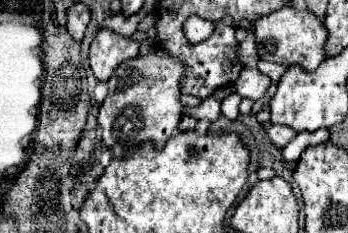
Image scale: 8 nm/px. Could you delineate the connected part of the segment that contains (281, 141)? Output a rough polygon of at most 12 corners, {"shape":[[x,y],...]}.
{"shape":[[272,126],[266,130],[278,148],[296,136],[288,126]]}

